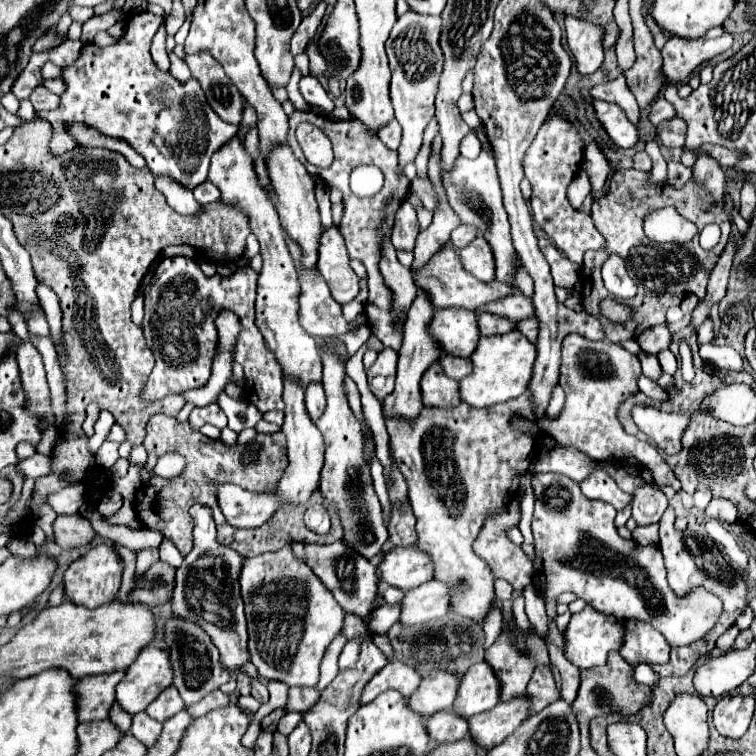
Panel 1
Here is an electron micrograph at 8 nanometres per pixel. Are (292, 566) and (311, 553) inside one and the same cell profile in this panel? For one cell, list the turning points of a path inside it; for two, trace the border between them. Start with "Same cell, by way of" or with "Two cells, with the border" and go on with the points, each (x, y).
Two cells, with the border (290, 544), (293, 552), (307, 563), (307, 566), (313, 570), (315, 576), (321, 580), (325, 588), (329, 590), (347, 614)

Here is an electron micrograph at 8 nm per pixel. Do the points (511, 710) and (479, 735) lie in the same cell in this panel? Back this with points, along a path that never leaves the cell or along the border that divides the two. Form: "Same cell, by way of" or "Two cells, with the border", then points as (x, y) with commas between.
Same cell, by way of (495, 722)

